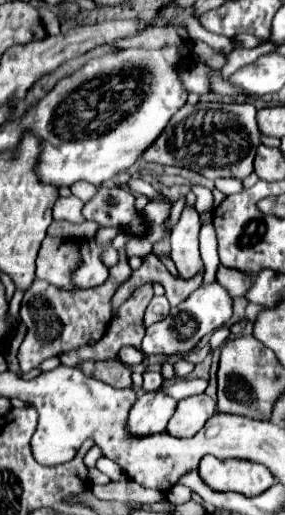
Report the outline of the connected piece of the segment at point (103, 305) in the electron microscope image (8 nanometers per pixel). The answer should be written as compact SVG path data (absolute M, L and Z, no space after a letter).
M119 250L119 258L121 260L117 262L117 266L111 268L109 278L95 288L67 292L43 280L35 280L31 284L31 288L25 292L21 302L21 320L27 326L27 334L17 354L21 372L29 372L31 368L37 368L47 358L61 356L65 352L71 352L101 340L101 336L105 334L111 322L111 296L115 294L117 286L123 280L127 280L131 274L131 266L127 262L125 250Z

